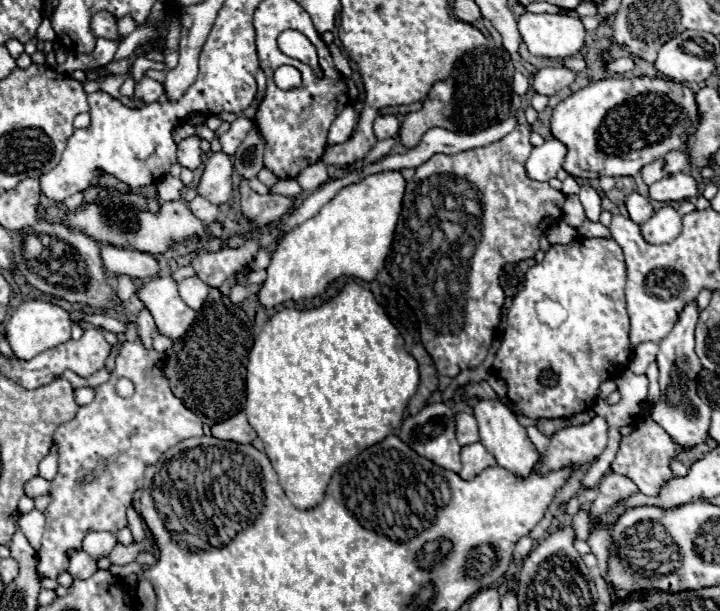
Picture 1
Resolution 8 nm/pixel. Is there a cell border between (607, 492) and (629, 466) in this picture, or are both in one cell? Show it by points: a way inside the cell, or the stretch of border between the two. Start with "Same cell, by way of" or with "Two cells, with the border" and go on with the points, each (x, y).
Two cells, with the border (611, 471), (617, 472), (618, 474), (624, 476), (628, 476), (628, 478), (632, 480), (634, 484), (636, 484), (639, 491)

